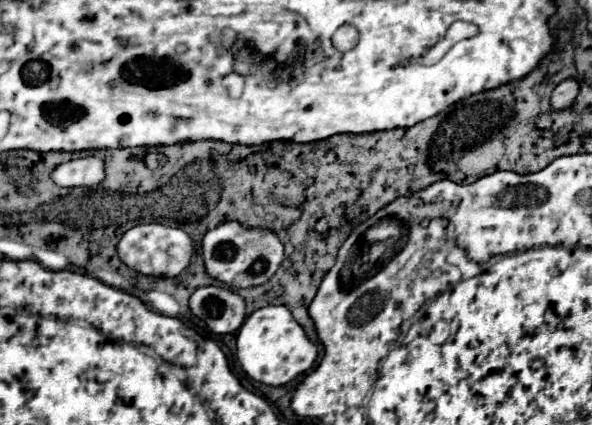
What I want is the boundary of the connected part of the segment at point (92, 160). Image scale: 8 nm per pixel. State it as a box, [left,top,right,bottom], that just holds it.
[52,155,106,187]

